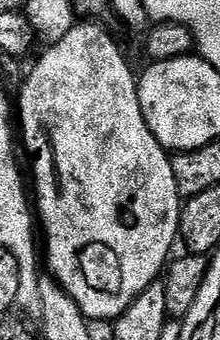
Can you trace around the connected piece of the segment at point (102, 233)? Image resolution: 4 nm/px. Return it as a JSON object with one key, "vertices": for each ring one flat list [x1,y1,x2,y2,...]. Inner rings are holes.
{"vertices":[[77,22,72,29,56,44,48,44,45,52,36,60,32,73,24,80,20,88,20,112,18,108,18,124,24,127,24,144,33,156,32,172,36,175,36,196,34,192,34,208,38,213,38,224,44,227,44,244,48,247,47,271,78,302,82,314,89,321,115,321,142,294,161,279,170,257,172,247,177,246,179,218,182,197,178,190,178,182,174,182,174,166,172,156,154,138,150,126,146,126,146,118,142,114,142,106,138,102,138,76,128,65,123,52,116,46,116,40,100,25,100,22]]}

